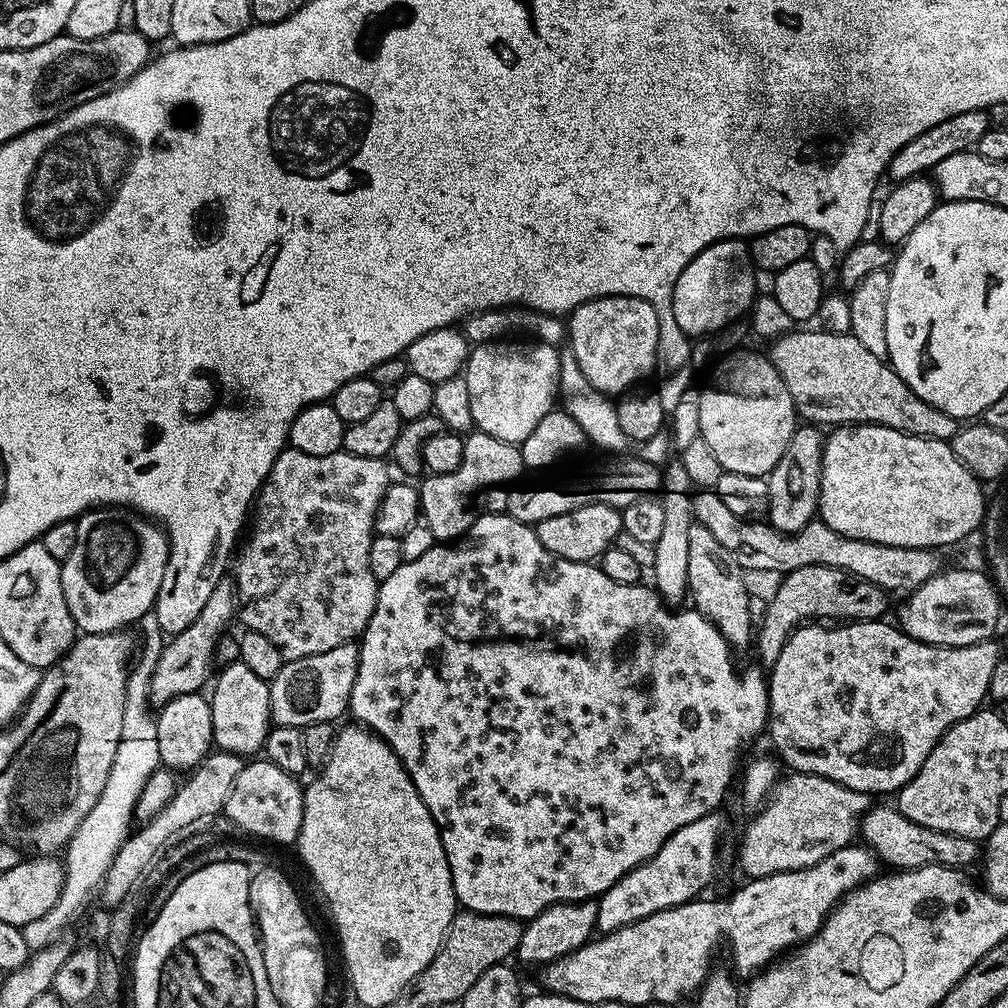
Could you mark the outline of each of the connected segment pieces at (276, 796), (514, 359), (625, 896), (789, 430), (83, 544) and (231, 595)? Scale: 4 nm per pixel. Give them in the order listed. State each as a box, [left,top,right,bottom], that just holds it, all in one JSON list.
[[223,758,304,845],[463,342,561,445],[596,811,724,934],[698,352,798,477],[60,506,168,633],[149,576,236,708]]

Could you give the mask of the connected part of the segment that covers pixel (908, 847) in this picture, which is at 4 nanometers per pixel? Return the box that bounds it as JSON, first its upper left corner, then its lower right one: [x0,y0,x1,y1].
[858,806,978,870]

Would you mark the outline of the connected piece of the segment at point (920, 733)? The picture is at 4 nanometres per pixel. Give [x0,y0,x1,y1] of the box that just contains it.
[767,619,1002,794]

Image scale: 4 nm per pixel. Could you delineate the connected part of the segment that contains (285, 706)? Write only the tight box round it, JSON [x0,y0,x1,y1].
[270,642,359,730]

